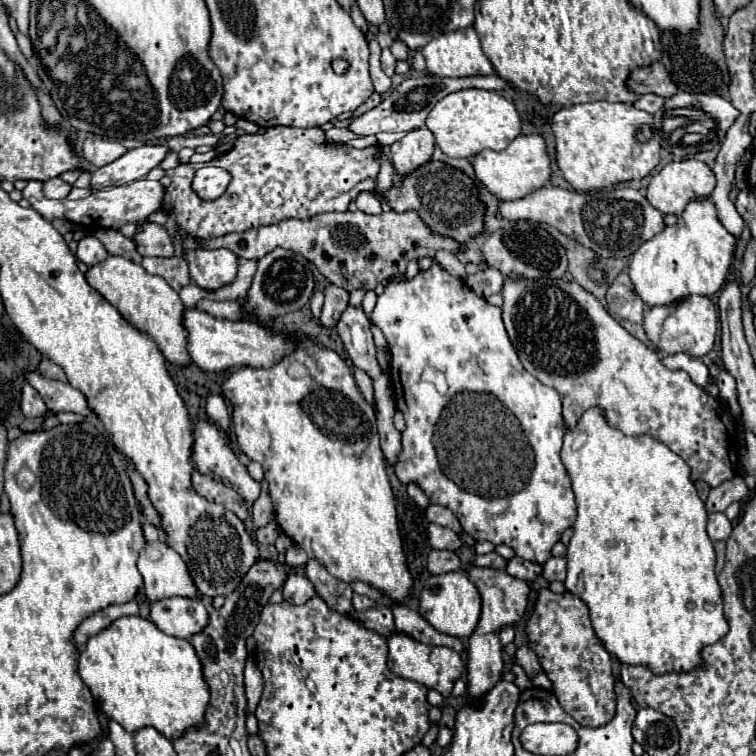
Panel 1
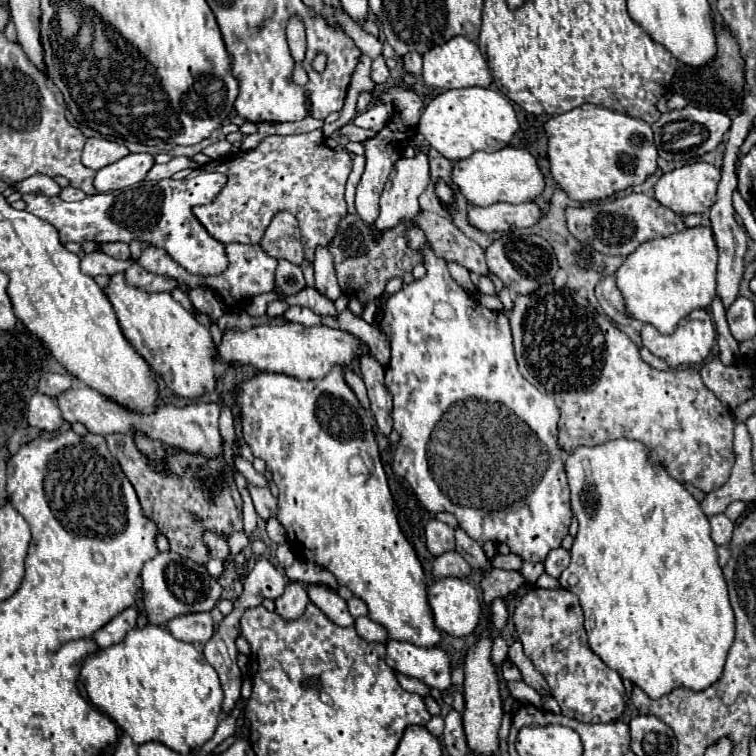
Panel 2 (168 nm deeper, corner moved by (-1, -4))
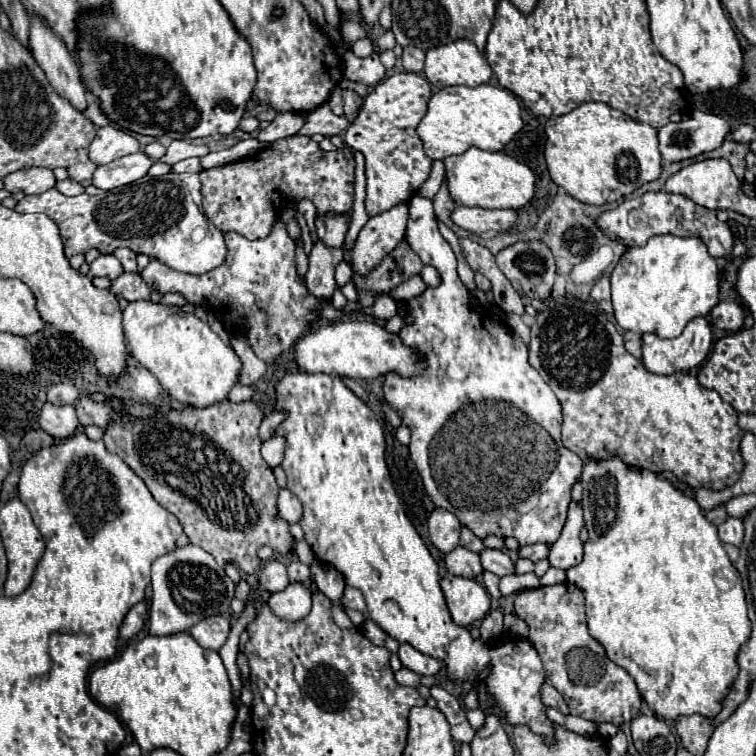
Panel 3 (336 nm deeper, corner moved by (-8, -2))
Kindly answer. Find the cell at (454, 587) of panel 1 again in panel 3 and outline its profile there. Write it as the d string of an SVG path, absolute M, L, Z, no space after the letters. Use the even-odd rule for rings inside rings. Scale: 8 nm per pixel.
M446 575L440 581L440 587L444 591L450 615L456 625L470 627L486 617L490 609L490 595L484 585L466 577Z

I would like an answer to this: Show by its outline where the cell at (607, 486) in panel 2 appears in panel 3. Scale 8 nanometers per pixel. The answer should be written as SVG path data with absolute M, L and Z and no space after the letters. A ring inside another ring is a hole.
M618 457L586 463L584 471L582 471L582 487L584 487L584 493L582 493L584 521L586 521L586 529L590 533L590 539L584 543L582 563L576 567L570 567L566 571L566 575L568 575L568 581L574 583L586 597L586 615L588 615L590 635L606 649L606 655L610 661L614 661L616 665L620 665L622 669L626 669L632 675L642 699L658 717L662 717L666 721L676 721L682 715L698 713L702 717L714 719L722 711L722 701L730 693L730 687L740 673L740 667L736 661L738 651L750 637L750 619L746 613L746 595L742 589L742 579L740 579L738 569L728 559L728 555L722 547L722 541L718 539L716 527L708 519L704 519L702 509L696 503L696 499L686 497L672 483L668 483L666 479L660 479L652 471L646 471L646 469L636 471L634 467L624 465Z

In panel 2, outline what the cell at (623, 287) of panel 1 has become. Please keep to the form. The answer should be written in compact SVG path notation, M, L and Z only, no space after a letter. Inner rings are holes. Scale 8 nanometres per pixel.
M613 275L599 281L599 285L595 287L595 295L597 295L601 309L605 311L605 315L611 321L615 321L617 325L631 325L633 317L629 317L629 313L627 313L623 293L619 291Z

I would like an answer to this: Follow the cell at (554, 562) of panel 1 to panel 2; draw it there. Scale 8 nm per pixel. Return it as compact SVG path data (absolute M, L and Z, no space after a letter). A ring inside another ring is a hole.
M563 547L553 549L553 553L549 553L549 557L545 559L545 573L559 579L559 575L567 565L569 565L569 551L565 551Z

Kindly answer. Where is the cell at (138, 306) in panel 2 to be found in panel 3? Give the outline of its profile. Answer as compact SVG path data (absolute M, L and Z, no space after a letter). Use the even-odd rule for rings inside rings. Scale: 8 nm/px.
M152 301L128 303L124 309L124 335L130 355L156 375L172 399L178 399L184 405L216 405L228 397L240 377L242 363L234 349L228 347L208 323L182 313L178 307L164 307Z

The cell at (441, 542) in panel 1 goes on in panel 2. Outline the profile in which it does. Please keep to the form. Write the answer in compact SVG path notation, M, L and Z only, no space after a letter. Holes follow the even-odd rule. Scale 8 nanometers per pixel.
M431 519L425 527L425 539L427 539L427 549L431 555L443 555L447 551L455 549L455 537L453 529L437 519Z

